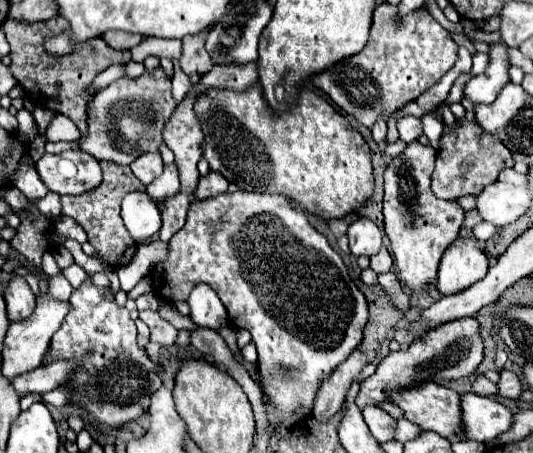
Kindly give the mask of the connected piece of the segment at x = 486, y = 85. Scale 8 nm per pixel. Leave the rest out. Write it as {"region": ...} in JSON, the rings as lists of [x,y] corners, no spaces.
{"region":[[[492,42],[488,50],[488,66],[480,76],[474,76],[468,84],[464,94],[474,104],[492,104],[500,94],[500,88],[510,82],[508,76],[510,60],[504,42]]]}

